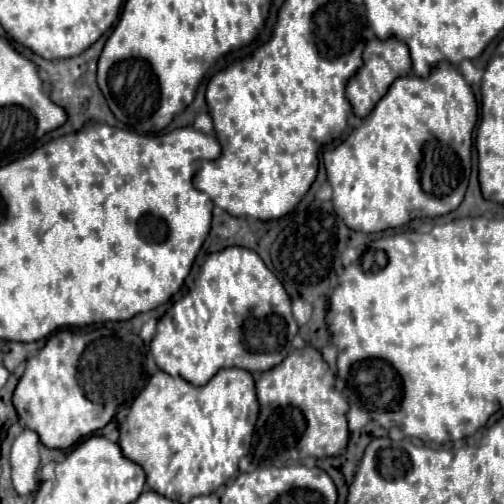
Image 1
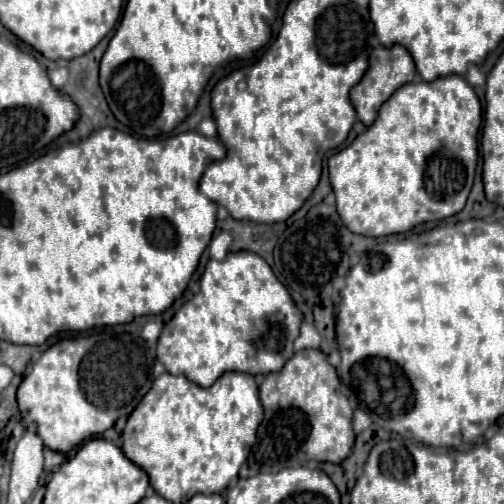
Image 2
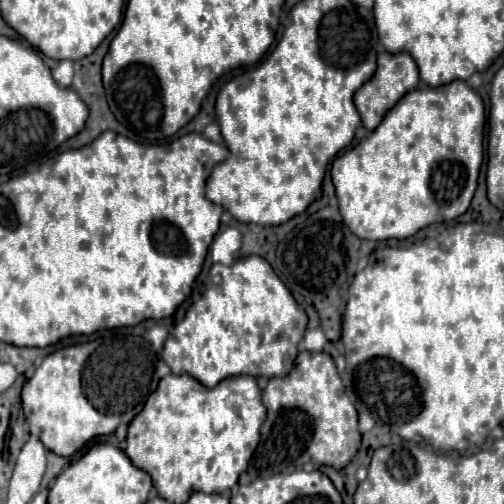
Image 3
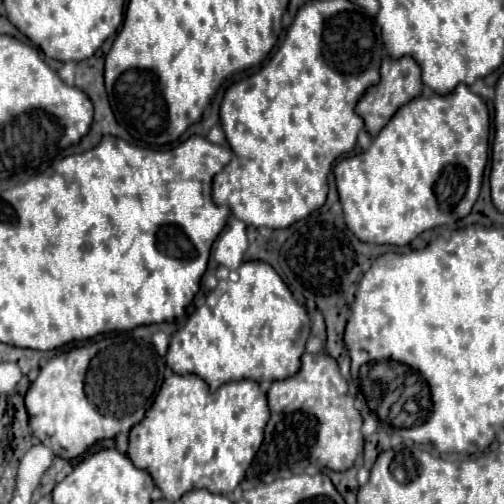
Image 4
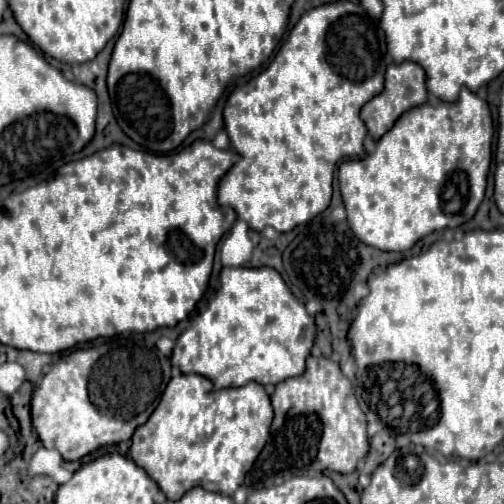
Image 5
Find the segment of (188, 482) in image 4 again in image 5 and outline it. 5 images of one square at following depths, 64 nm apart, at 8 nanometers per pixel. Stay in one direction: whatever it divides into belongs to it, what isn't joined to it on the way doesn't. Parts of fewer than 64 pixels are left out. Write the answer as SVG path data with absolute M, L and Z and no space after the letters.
M182 374L168 382L168 388L164 390L160 404L156 406L156 412L152 412L152 416L148 418L148 424L140 426L134 432L130 458L146 470L146 474L160 486L168 500L180 500L180 496L184 496L188 488L196 486L232 496L266 446L272 418L274 412L270 396L258 382L248 382L242 388L214 390L210 378L200 374Z

